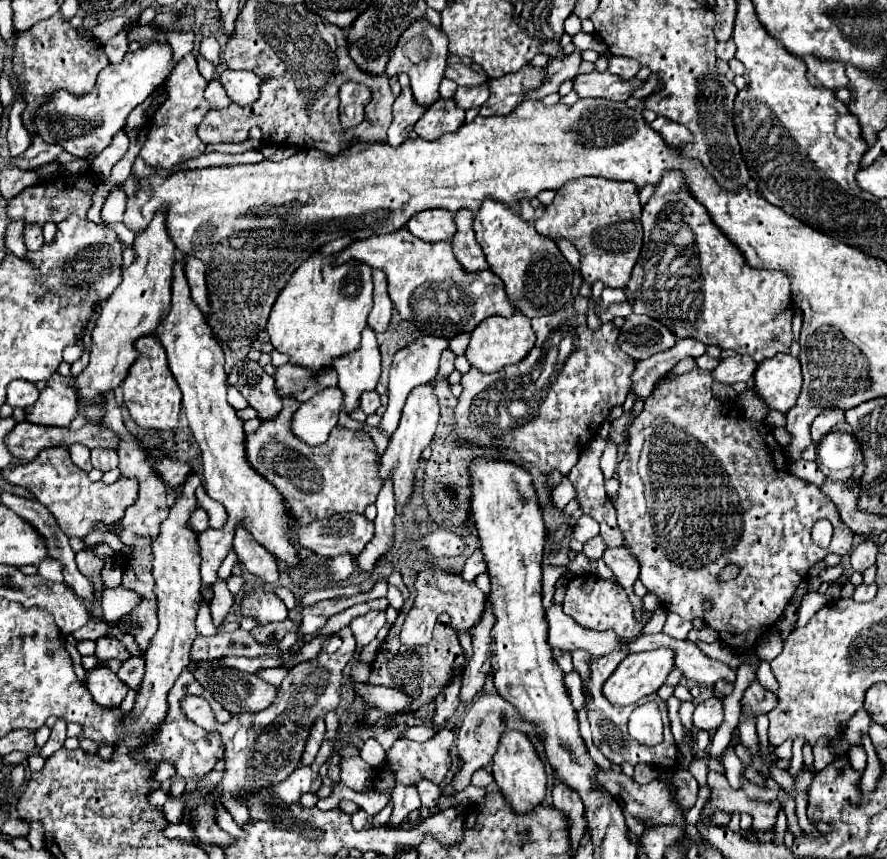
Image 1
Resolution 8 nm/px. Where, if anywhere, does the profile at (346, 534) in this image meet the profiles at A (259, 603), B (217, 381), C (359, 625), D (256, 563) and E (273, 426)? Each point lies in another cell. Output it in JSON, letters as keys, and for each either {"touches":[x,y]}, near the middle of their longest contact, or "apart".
{"A":"apart","B":{"touches":[292,533]},"C":"apart","D":"apart","E":{"touches":[326,517]}}

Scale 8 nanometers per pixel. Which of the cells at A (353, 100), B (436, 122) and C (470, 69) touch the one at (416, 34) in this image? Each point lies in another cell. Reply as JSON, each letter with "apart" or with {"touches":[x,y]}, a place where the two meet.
{"A":"apart","B":{"touches":[432,102]},"C":{"touches":[445,65]}}

